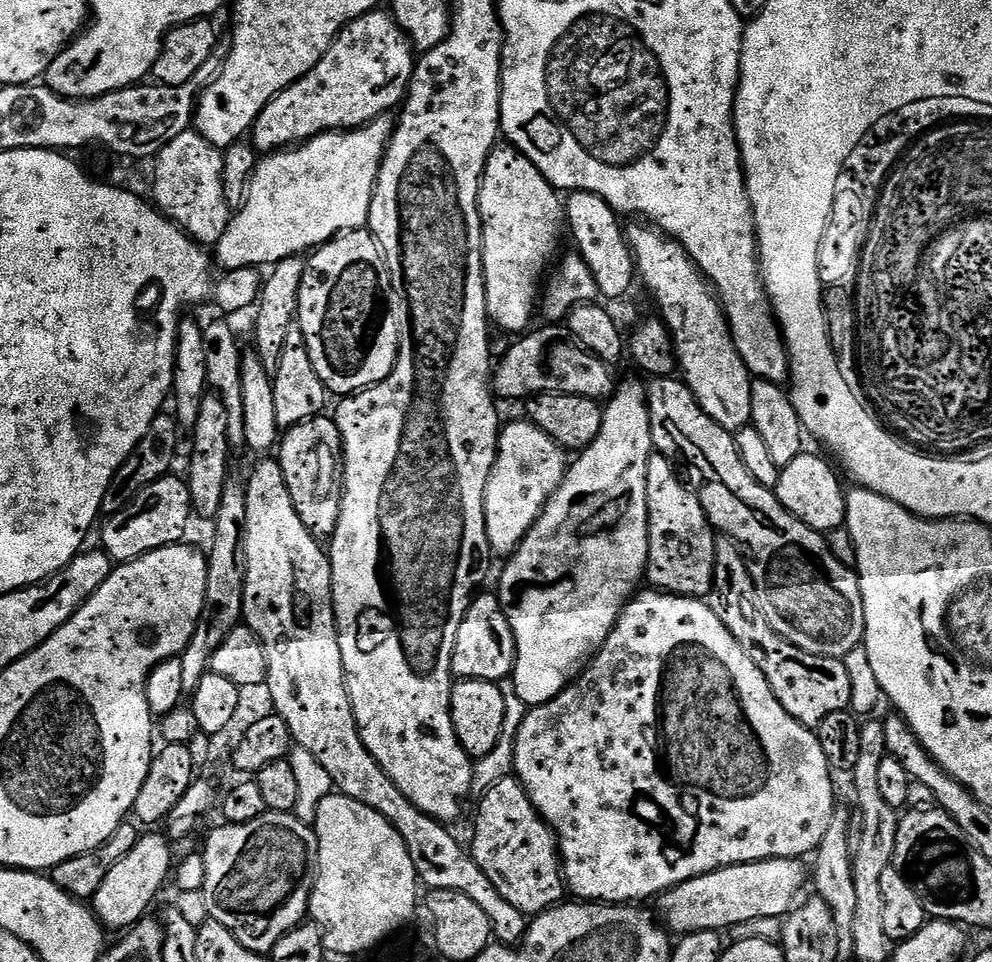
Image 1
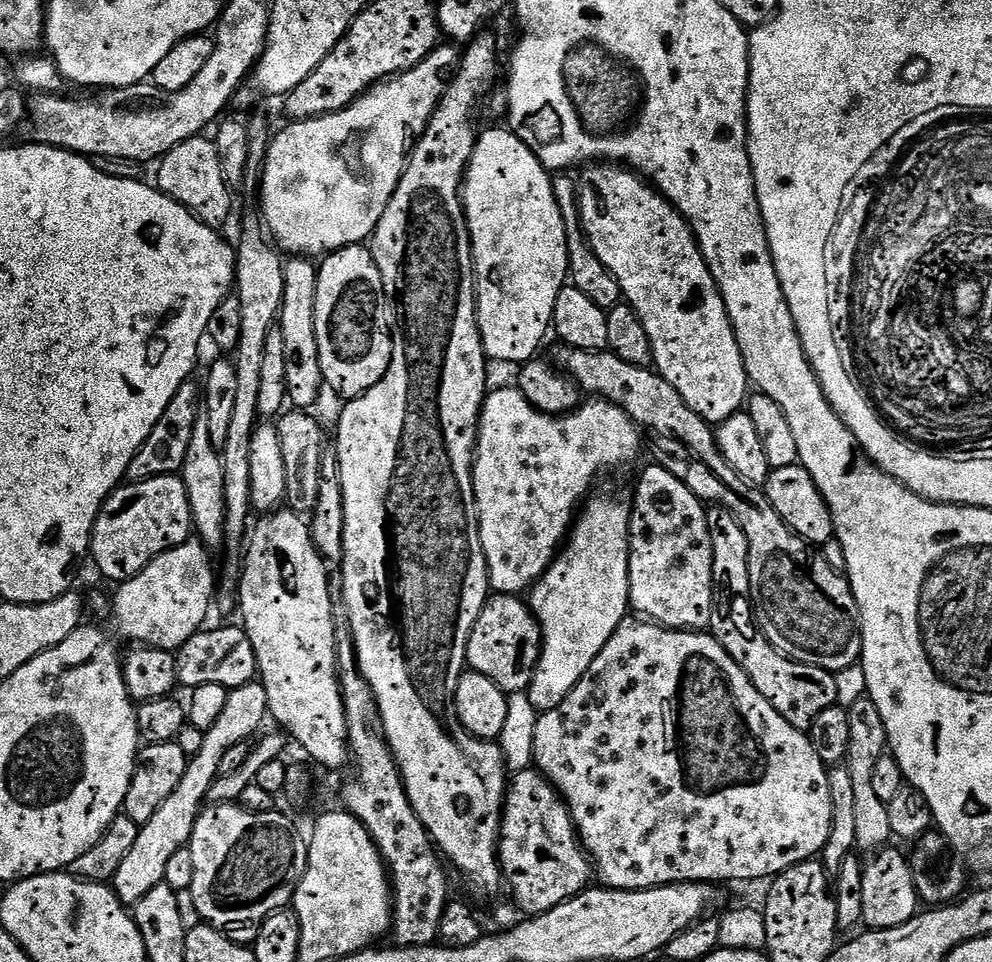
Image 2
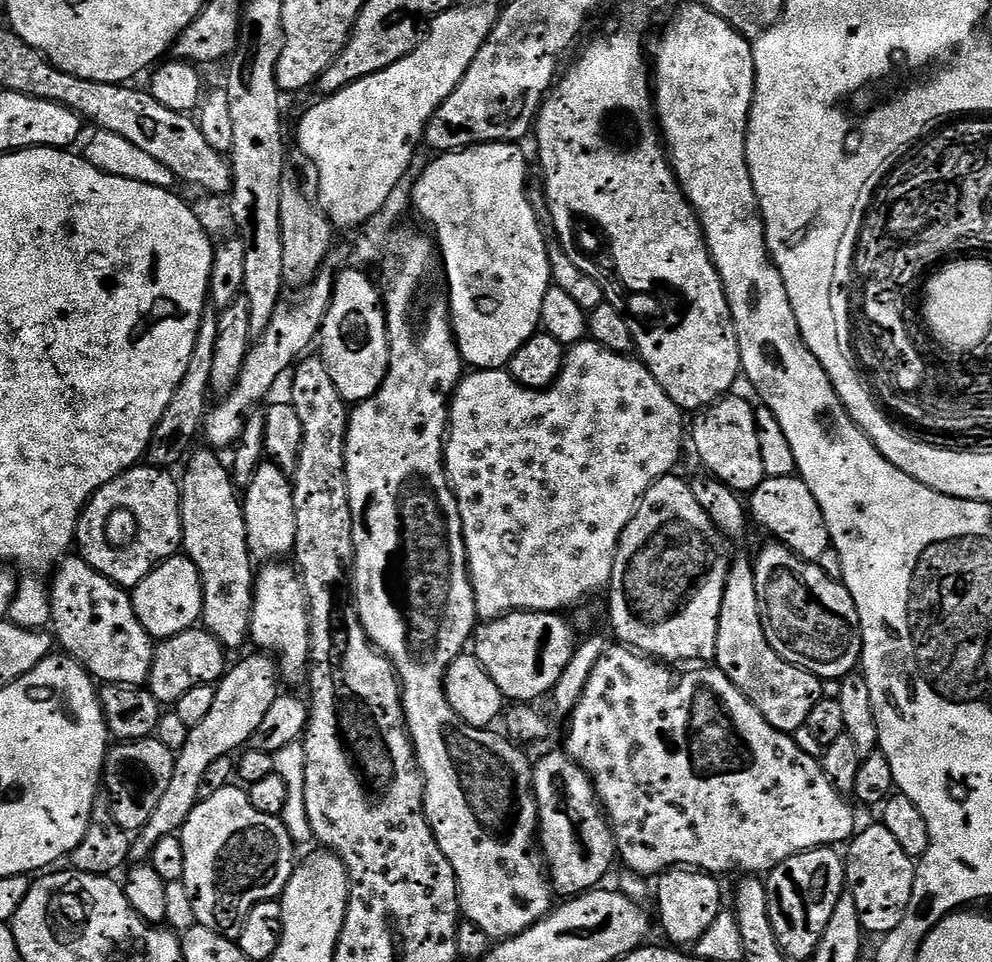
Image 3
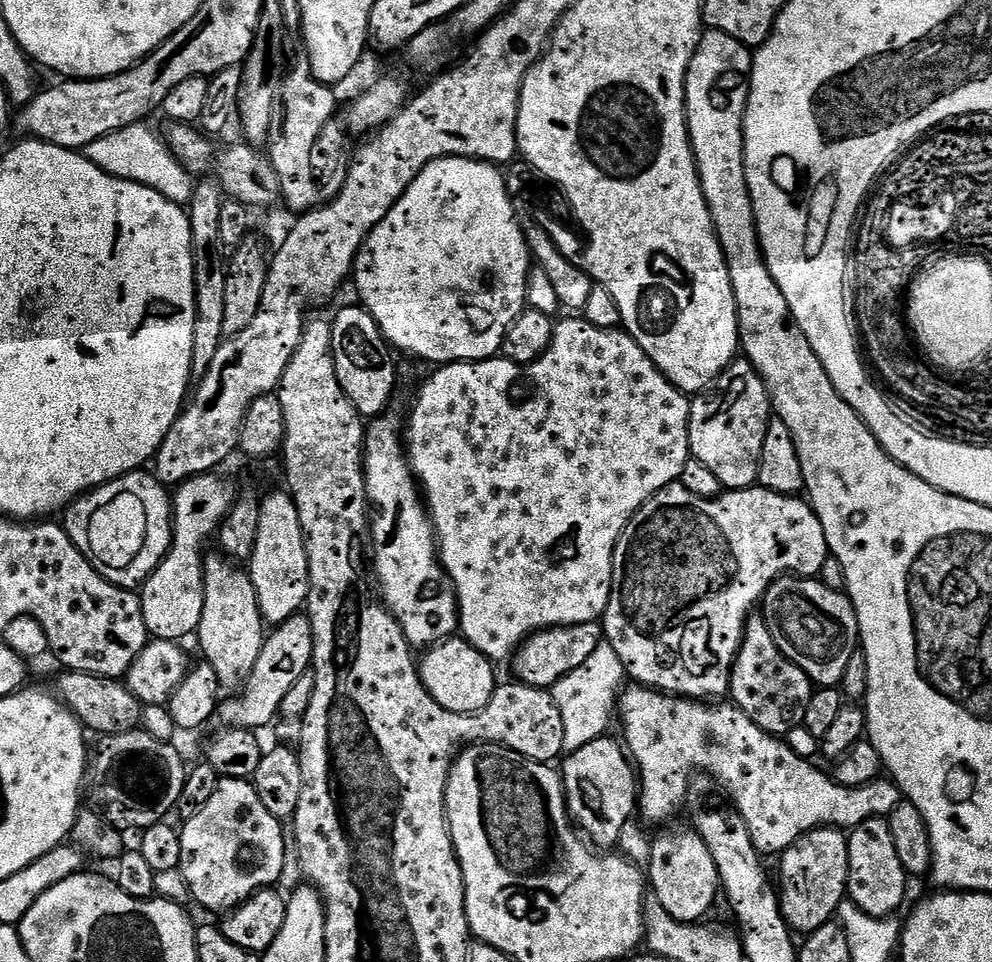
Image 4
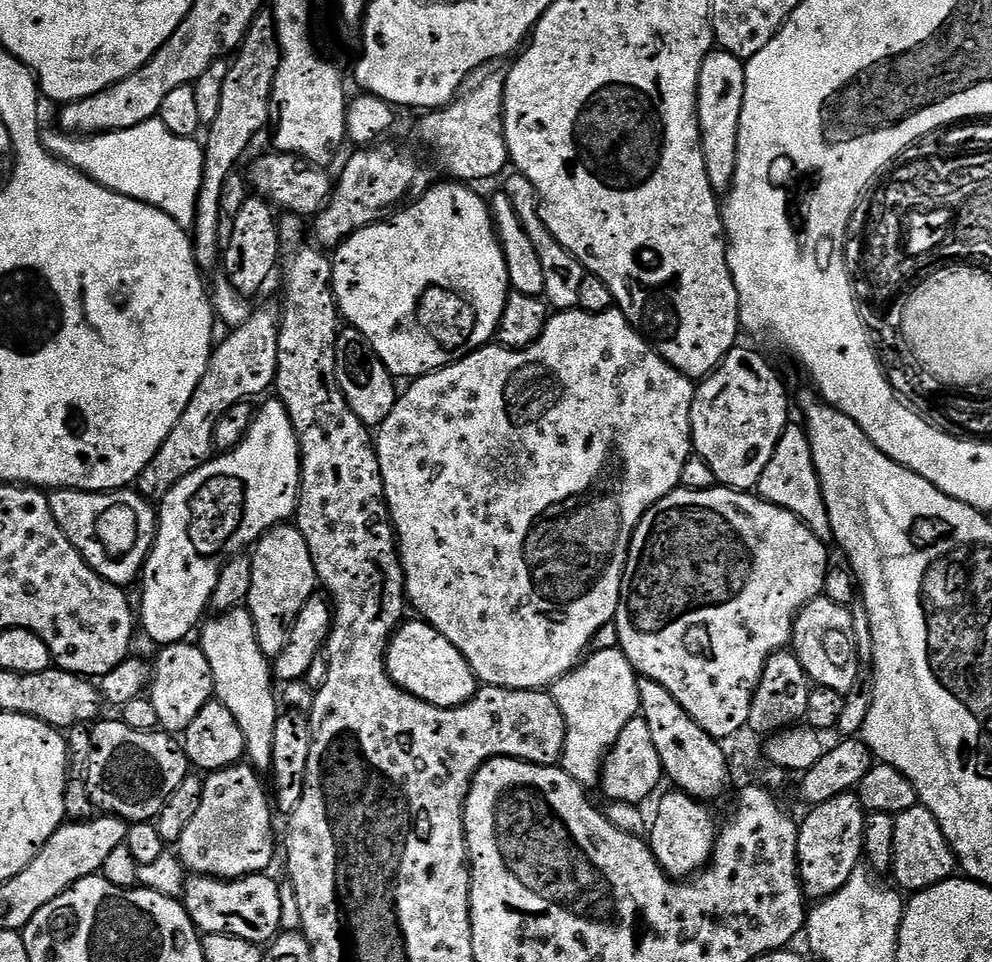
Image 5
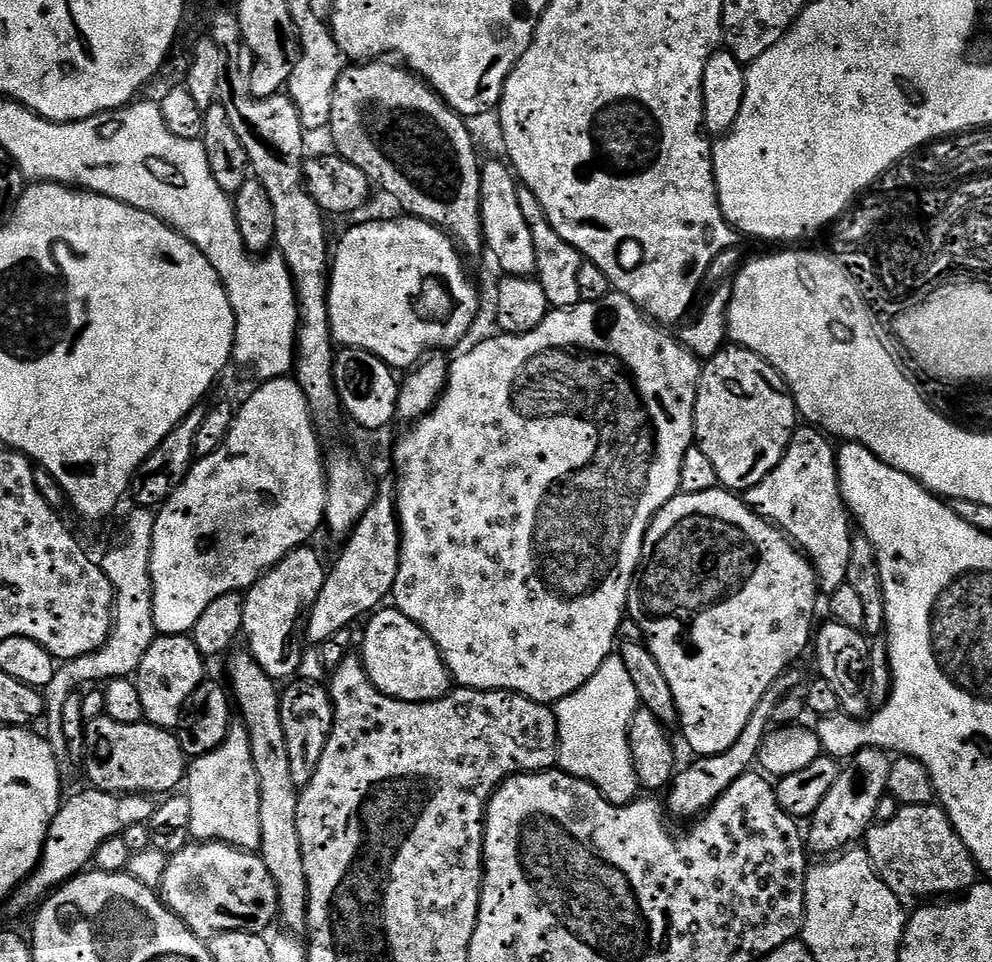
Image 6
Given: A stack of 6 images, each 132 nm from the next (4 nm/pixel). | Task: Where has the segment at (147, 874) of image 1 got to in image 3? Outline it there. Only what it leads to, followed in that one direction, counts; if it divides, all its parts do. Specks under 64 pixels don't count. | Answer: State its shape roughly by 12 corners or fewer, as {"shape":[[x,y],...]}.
{"shape":[[248,656],[175,753],[174,778],[135,833],[147,861],[202,799],[207,768],[243,749],[276,700],[278,665]]}

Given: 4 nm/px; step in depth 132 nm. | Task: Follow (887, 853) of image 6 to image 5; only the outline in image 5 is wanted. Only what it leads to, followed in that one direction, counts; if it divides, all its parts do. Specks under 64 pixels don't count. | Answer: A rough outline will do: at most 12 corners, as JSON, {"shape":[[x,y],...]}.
{"shape":[[934,814],[896,816],[890,872],[905,893],[951,880],[956,855]]}

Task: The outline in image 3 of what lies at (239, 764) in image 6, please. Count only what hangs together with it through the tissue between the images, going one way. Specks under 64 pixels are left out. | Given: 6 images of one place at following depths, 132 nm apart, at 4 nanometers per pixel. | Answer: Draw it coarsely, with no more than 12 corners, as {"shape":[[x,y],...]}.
{"shape":[[208,792],[178,833],[196,923],[239,933],[283,896],[289,825]]}

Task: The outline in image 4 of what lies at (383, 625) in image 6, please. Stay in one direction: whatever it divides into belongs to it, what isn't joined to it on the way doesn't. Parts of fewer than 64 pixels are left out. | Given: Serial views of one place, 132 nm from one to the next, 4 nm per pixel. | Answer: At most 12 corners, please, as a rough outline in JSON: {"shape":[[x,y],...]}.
{"shape":[[463,638],[432,645],[420,680],[446,710],[482,710],[493,661]]}

